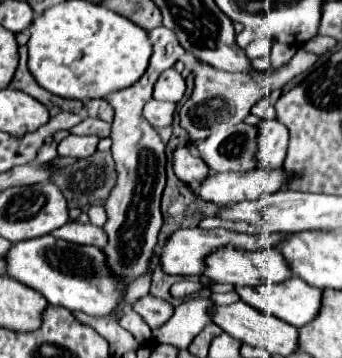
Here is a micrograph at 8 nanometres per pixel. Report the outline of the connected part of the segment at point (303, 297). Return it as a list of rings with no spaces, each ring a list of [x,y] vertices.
[[[295,276],[295,280],[287,280],[287,284],[263,284],[263,288],[235,288],[235,290],[241,296],[241,300],[245,300],[249,306],[253,306],[265,314],[277,316],[279,320],[283,320],[295,328],[301,328],[301,326],[313,322],[319,316],[321,304],[323,304],[323,290],[309,286],[305,280],[301,280],[297,276]]]

